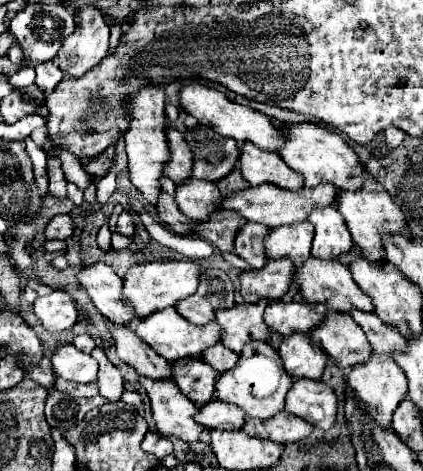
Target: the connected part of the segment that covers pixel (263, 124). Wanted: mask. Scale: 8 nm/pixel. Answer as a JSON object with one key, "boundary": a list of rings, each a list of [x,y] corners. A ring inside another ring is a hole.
{"boundary":[[[188,84],[188,86],[180,88],[180,106],[184,112],[194,116],[200,124],[214,126],[214,132],[228,136],[228,138],[234,138],[238,144],[244,140],[250,140],[252,144],[256,144],[258,148],[268,150],[268,152],[276,152],[280,146],[280,134],[268,116],[264,116],[264,114],[260,114],[248,106],[242,106],[242,104],[228,100],[226,94],[222,94],[210,86]]]}

